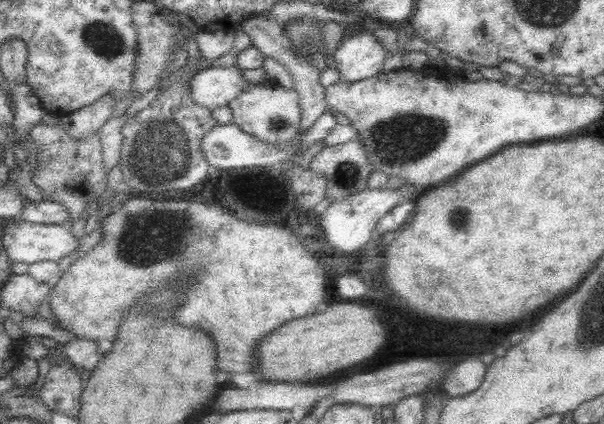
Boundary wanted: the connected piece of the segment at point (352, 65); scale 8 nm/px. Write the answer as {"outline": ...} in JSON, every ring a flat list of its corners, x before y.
{"outline":[[373,31,350,32,343,36,333,54,340,79,356,82,383,71,387,49]]}

